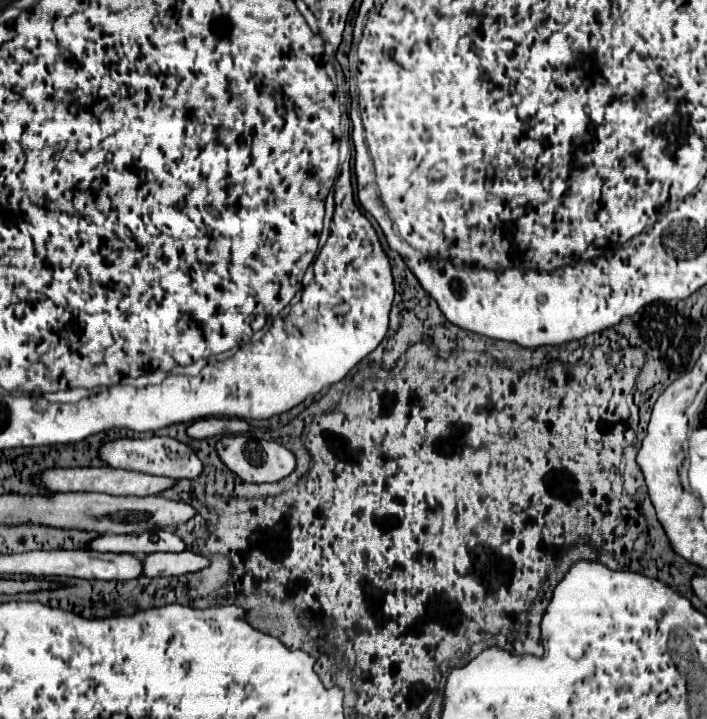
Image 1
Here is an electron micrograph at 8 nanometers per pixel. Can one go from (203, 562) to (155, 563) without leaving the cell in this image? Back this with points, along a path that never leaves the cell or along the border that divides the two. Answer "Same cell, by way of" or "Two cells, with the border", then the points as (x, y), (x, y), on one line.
Same cell, by way of (179, 562)

